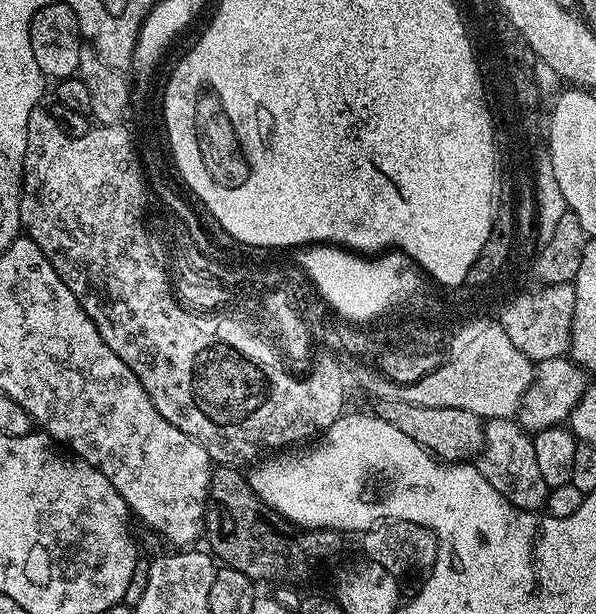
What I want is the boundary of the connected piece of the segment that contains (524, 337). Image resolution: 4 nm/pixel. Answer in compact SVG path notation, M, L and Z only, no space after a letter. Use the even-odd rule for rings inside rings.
M563 282L555 289L543 293L534 293L531 297L520 298L507 312L504 322L508 334L512 335L513 344L533 364L542 360L554 360L565 357L572 344L572 321L574 320L574 285Z

